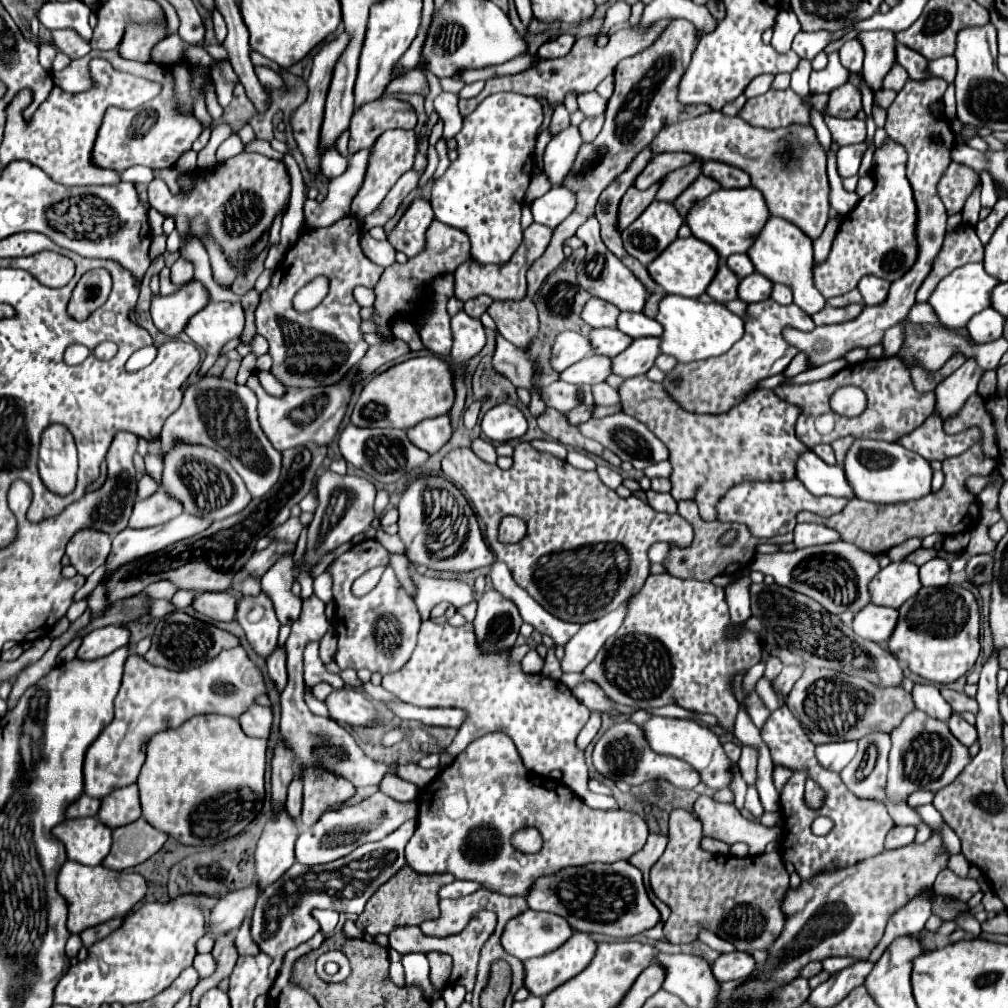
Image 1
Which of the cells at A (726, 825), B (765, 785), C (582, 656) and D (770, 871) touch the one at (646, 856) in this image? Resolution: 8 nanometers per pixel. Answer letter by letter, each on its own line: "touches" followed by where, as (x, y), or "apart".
A: apart
B: apart
C: apart
D: touches (662, 854)

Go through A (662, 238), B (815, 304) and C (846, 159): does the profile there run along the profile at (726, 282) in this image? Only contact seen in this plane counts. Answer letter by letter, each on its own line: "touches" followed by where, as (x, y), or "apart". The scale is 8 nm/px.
A: apart
B: apart
C: apart

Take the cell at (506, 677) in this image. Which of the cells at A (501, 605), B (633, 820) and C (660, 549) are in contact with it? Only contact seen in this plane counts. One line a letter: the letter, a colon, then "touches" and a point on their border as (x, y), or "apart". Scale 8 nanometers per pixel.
A: touches (481, 645)
B: touches (510, 739)
C: apart

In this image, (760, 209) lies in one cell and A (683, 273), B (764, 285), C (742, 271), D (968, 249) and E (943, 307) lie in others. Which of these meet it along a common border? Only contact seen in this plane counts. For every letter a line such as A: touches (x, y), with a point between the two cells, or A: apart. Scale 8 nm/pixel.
A: touches (707, 244)
B: apart
C: touches (734, 254)
D: apart
E: apart

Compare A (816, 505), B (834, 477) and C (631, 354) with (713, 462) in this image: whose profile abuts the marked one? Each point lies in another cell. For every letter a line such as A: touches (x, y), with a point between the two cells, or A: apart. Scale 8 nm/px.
A: touches (747, 480)
B: touches (796, 460)
C: touches (634, 376)

